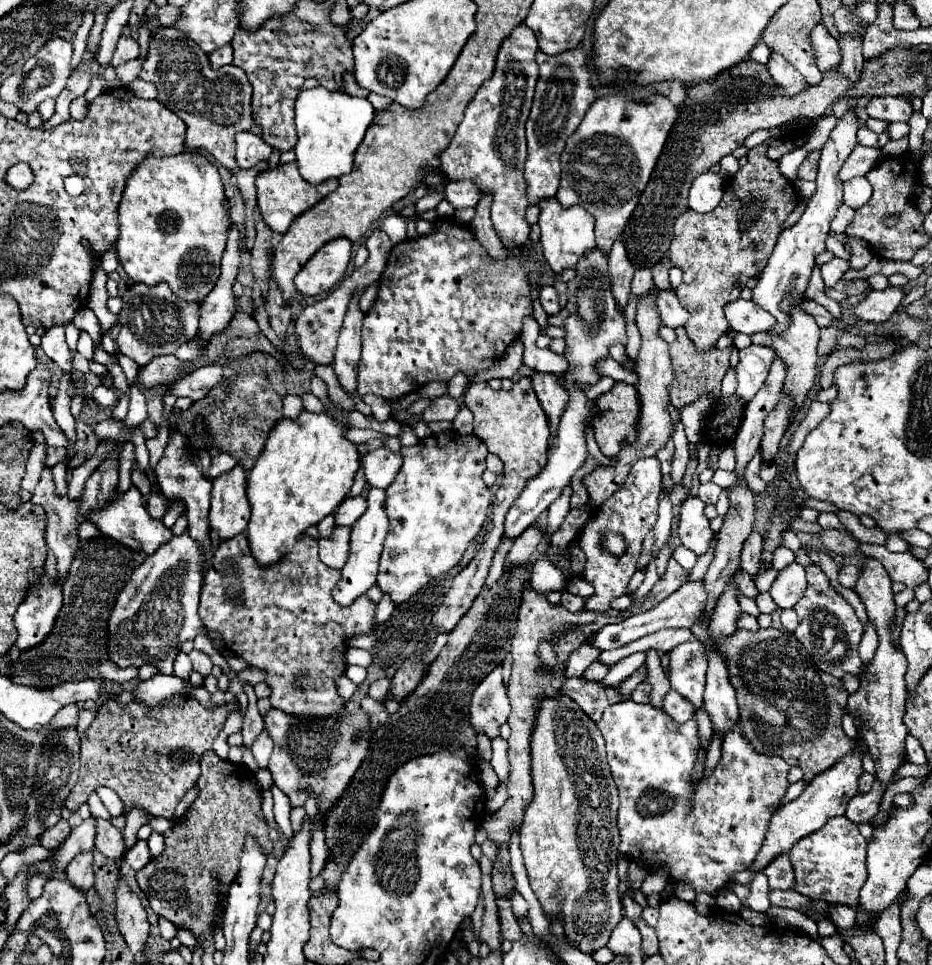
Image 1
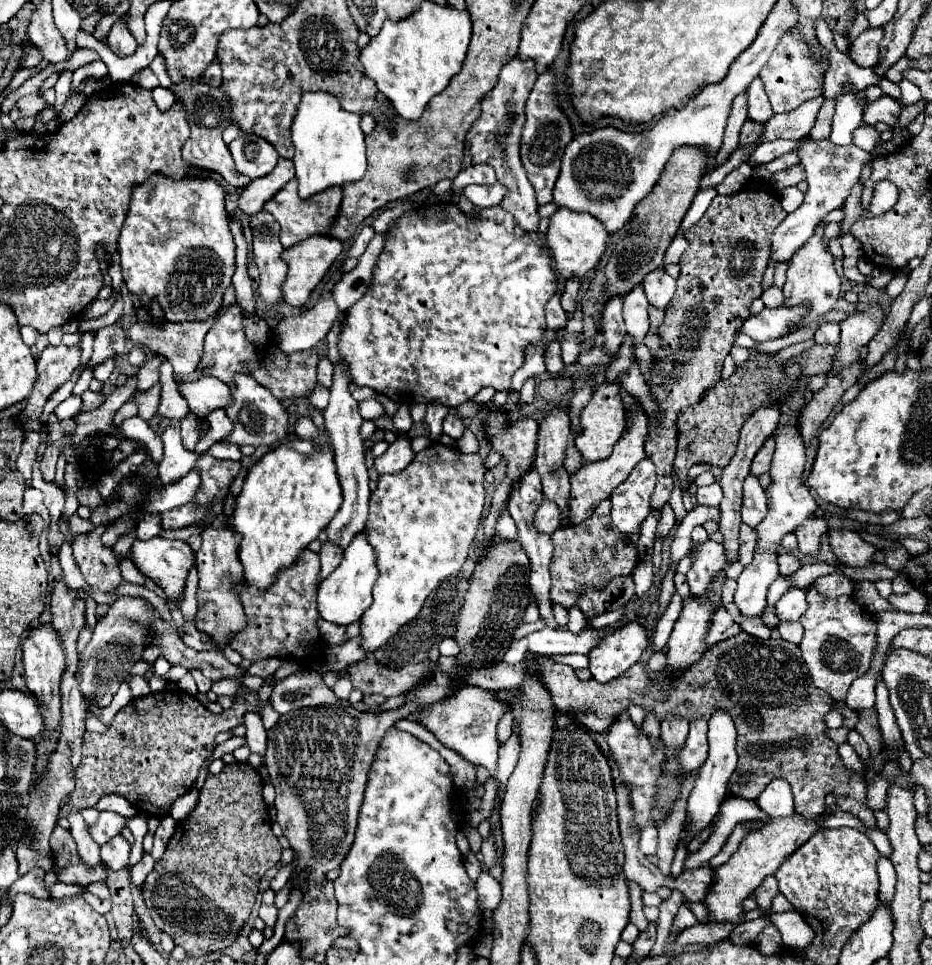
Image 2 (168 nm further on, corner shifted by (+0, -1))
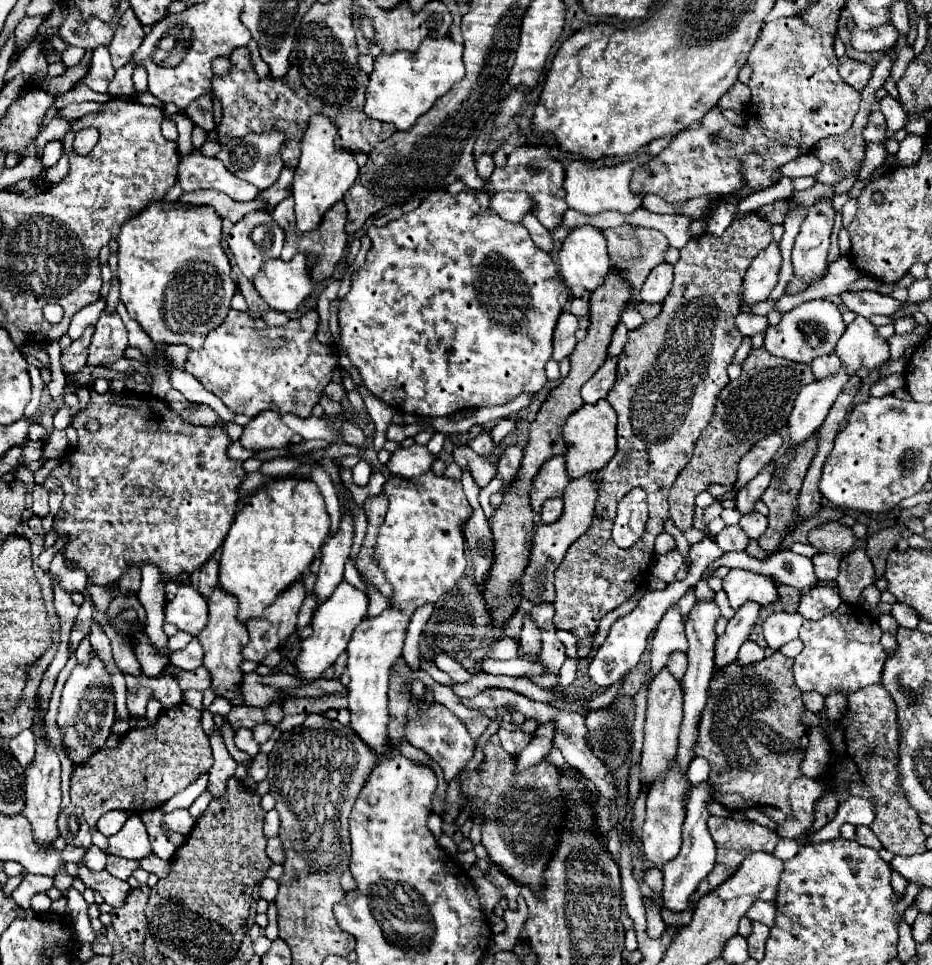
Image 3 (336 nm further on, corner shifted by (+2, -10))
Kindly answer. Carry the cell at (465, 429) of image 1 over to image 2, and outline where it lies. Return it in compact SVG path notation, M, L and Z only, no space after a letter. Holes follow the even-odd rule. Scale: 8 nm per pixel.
M466 429L464 437L458 441L458 449L460 449L462 453L476 453L476 451L478 451L478 439Z

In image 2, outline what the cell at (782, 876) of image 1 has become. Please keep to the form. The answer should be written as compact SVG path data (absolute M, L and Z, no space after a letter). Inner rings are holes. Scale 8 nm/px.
M772 875L766 877L764 883L754 891L754 899L758 903L758 911L762 917L768 915L768 911L772 907L772 899L776 897L776 893L778 893L778 881Z

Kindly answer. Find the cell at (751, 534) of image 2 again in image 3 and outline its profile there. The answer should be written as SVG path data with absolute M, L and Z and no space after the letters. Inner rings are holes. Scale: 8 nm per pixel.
M726 526L718 536L716 544L722 552L736 552L736 550L746 550L748 546L748 536L740 526Z

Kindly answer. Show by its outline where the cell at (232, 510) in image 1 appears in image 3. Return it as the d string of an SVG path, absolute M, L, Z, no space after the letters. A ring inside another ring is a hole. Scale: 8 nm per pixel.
M220 586L214 588L212 596L208 598L208 624L206 628L196 636L204 650L204 666L212 676L212 690L216 696L228 698L232 704L242 704L236 692L236 686L242 680L242 648L248 644L248 630L238 618L238 600L236 596L230 596Z

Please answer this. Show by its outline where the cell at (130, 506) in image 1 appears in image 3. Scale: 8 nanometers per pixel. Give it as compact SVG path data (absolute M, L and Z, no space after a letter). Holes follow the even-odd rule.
M190 578L178 584L178 592L172 600L164 600L166 622L196 636L208 622L208 606L204 596L192 586Z

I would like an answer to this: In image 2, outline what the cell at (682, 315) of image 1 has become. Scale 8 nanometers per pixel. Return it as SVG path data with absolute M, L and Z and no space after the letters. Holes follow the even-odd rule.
M658 267L656 271L652 271L650 275L646 275L646 279L642 281L642 289L646 293L646 299L652 307L656 309L666 309L666 305L670 303L674 291L676 291L676 279L670 277L666 273L666 269Z

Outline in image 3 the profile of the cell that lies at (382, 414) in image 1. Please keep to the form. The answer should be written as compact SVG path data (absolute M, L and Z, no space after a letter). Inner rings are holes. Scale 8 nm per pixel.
M328 382L328 386L324 388L324 392L334 400L334 402L342 402L344 400L344 396L346 396L346 390L344 390L344 386L340 384L340 382Z

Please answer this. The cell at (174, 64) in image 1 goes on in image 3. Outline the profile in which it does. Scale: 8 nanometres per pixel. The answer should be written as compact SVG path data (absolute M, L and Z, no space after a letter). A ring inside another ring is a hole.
M194 148L182 158L178 170L178 184L184 192L212 188L239 202L252 201L258 196L256 186L240 180L238 176L232 176L232 172L228 172L228 168L220 164L220 160L204 156L200 148Z

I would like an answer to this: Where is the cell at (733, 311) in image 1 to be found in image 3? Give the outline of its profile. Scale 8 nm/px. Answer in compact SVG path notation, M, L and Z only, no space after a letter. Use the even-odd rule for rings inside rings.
M808 300L800 306L796 306L794 310L786 312L782 316L782 320L778 322L778 326L768 326L764 330L764 348L768 352L772 352L774 356L792 360L792 362L802 362L802 364L810 364L812 358L822 356L822 354L830 354L836 348L838 338L844 334L844 322L840 316L840 310L828 302L828 300Z

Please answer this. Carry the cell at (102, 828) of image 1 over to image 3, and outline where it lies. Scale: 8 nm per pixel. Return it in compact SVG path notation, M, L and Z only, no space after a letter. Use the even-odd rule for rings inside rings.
M108 854L106 872L112 874L114 878L128 880L128 876L130 876L136 868L138 868L138 862L136 862L136 860L126 860L126 858L120 858L120 856L112 856L112 854Z

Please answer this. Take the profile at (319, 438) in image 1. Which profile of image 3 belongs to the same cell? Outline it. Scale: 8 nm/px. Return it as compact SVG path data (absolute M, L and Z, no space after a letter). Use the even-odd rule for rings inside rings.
M286 476L268 480L234 516L220 554L220 586L240 602L240 620L262 616L278 592L296 582L330 534L330 514L312 480Z

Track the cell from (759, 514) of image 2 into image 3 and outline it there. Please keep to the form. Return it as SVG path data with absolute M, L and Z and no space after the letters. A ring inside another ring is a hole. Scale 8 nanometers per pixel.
M752 510L752 512L748 512L748 514L742 514L738 524L740 524L740 528L742 528L752 540L758 540L758 538L764 534L764 530L766 530L768 520L766 520L766 516L762 516L758 510Z

